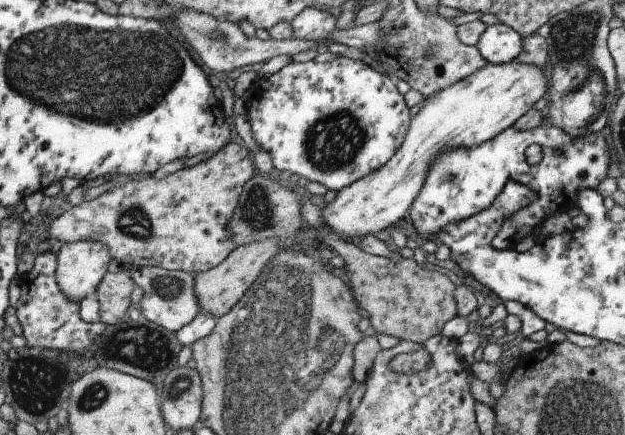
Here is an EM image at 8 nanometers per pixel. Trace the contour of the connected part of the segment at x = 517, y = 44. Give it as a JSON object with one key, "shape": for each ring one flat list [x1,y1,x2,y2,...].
{"shape":[[491,25,475,45,487,63,501,64,517,59,523,50,523,40,514,28]]}

